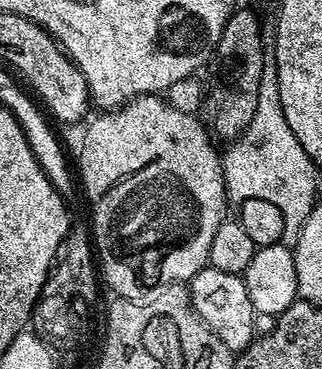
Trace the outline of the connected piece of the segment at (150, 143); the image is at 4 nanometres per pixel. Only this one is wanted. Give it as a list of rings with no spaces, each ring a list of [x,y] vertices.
[[[145,95],[143,97],[135,97],[132,101],[127,101],[125,105],[120,106],[119,109],[114,109],[111,111],[104,111],[101,112],[99,115],[100,117],[93,116],[91,120],[87,122],[88,130],[84,133],[84,142],[80,145],[80,173],[78,169],[78,181],[84,184],[84,193],[88,196],[88,205],[92,208],[92,229],[90,228],[90,237],[91,240],[94,242],[94,249],[95,252],[98,254],[98,269],[99,272],[102,274],[102,281],[103,284],[109,285],[110,288],[116,292],[115,296],[117,298],[126,300],[126,301],[143,301],[152,296],[153,293],[157,292],[161,287],[167,287],[169,285],[174,285],[177,283],[188,283],[191,282],[192,277],[195,273],[205,266],[208,265],[208,256],[210,255],[210,243],[214,240],[214,235],[218,232],[218,227],[224,220],[226,219],[226,213],[224,213],[224,208],[230,205],[228,199],[228,193],[224,190],[224,163],[222,160],[222,153],[221,150],[218,148],[215,149],[212,144],[214,144],[214,138],[211,133],[209,133],[208,128],[205,127],[203,120],[195,113],[187,113],[186,111],[176,110],[175,107],[170,105],[167,100],[163,96],[160,95]]]

